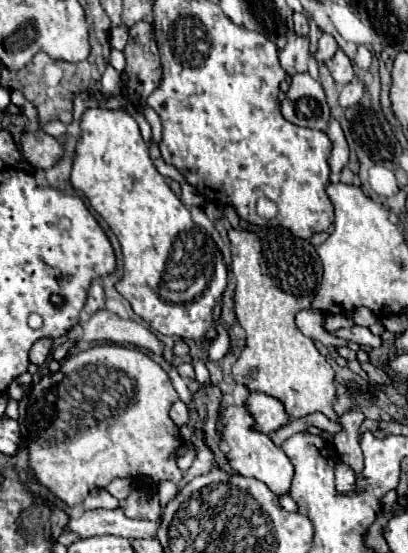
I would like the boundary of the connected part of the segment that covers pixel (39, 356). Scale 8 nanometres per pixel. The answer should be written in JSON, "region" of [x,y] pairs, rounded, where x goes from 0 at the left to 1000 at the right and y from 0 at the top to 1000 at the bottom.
{"region":[[[98,611],[98,618],[83,618],[78,629],[74,629],[74,655],[78,658],[108,658],[118,640],[123,640],[123,629],[127,629],[127,615],[123,611]]]}

